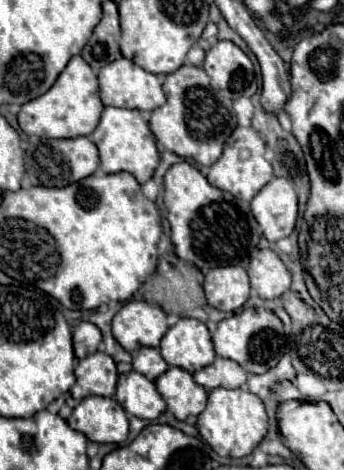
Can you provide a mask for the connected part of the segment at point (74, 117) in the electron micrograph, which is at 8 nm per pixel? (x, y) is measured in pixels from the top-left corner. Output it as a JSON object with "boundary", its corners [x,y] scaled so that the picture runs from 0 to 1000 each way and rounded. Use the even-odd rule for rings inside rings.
{"boundary":[[[215,119],[134,200],[76,217],[58,230],[52,264],[81,289],[215,294],[215,289],[250,289],[273,281],[297,234],[302,234],[302,221],[285,204],[285,170],[267,145],[238,128],[238,119]]]}

